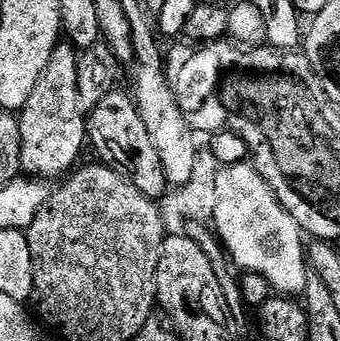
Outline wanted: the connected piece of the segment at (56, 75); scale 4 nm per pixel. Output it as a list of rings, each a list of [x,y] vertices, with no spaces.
[[[66,42],[55,45],[49,66],[41,74],[29,102],[18,113],[21,130],[21,169],[28,177],[44,182],[66,177],[80,163],[83,144],[88,143],[87,121],[84,109],[79,106],[77,94],[76,49]]]

